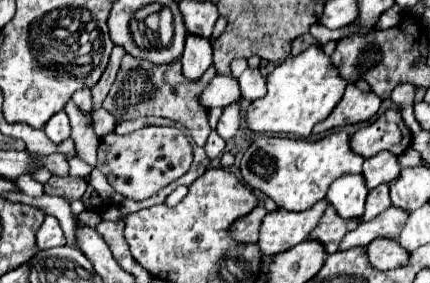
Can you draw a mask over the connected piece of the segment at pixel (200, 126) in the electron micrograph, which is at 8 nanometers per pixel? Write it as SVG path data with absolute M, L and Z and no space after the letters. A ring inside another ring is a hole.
M124 55L118 69L118 77L114 85L110 87L110 93L104 99L102 107L108 113L112 113L116 119L136 119L136 117L146 117L146 115L168 117L184 125L190 131L190 137L194 139L194 143L204 147L212 129L208 125L208 113L206 109L200 107L198 97L214 75L216 75L216 69L210 67L208 73L202 75L202 81L186 81L186 77L182 77L180 61L176 61L174 65L156 67L156 65L150 65L148 61L138 61L130 55Z

